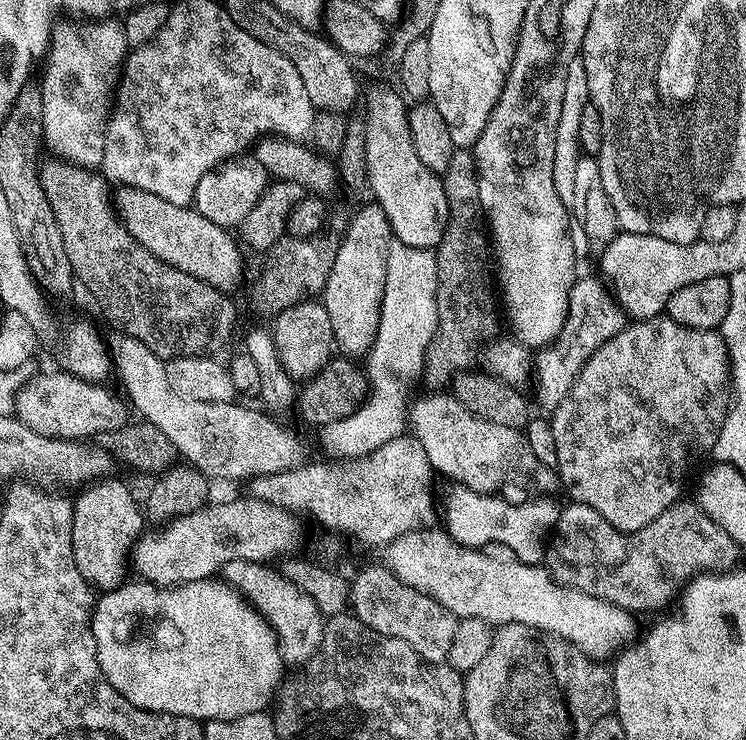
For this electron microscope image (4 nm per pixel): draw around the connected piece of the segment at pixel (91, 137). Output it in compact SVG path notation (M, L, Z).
M64 18L64 21L53 23L52 26L52 38L48 42L48 50L46 53L46 59L44 64L44 77L38 81L38 87L40 89L40 130L42 133L42 144L45 149L48 148L53 157L59 158L61 161L76 164L79 168L91 168L95 169L100 163L102 154L104 153L104 129L108 127L108 117L112 111L114 103L114 97L116 94L116 85L120 82L120 69L124 67L124 57L128 55L130 51L130 45L126 37L124 36L124 26L119 19L116 18L100 18L104 20L92 20L89 24L79 24L76 20L66 20L70 18Z

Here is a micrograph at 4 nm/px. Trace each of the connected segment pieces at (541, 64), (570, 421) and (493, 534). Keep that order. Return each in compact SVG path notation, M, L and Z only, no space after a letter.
M521 31L514 49L511 67L504 85L500 90L500 99L494 110L488 115L488 121L474 145L476 157L476 181L478 198L486 224L492 227L490 244L494 249L494 260L500 263L500 288L504 291L502 308L508 311L506 324L512 327L511 335L525 348L539 350L545 344L551 344L562 328L562 322L568 309L568 298L572 282L578 275L574 250L568 233L570 213L565 197L558 194L552 177L552 138L553 129L550 120L544 117L544 92L552 88L551 64L559 58L556 47L560 36L556 32Z
M652 314L647 318L640 319L638 321L629 323L618 334L614 334L614 338L610 338L602 346L598 346L598 350L592 352L592 356L582 366L582 370L576 376L576 380L572 384L572 388L569 389L564 401L562 401L557 408L551 413L550 419L552 421L552 429L554 430L554 443L558 445L558 458L556 459L555 467L558 469L558 480L565 488L566 491L572 495L571 499L577 504L585 504L598 510L604 518L612 523L616 529L620 532L636 532L642 525L648 523L653 516L662 508L668 508L669 505L677 503L681 499L680 487L684 484L684 475L688 472L688 459L692 456L692 448L696 452L704 452L707 450L715 449L716 438L720 434L720 426L724 422L724 414L728 410L730 403L730 365L728 363L728 348L724 345L724 337L720 335L719 331L715 328L685 328L684 325L674 322L667 314Z
M455 485L442 508L446 516L445 531L467 548L500 544L514 551L515 556L527 564L540 564L547 534L555 527L559 505L548 496L536 496L520 504L512 504L498 494L476 492L464 485Z

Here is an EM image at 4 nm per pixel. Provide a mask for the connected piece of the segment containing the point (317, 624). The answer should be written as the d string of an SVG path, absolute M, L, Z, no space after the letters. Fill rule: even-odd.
M235 560L224 567L222 576L268 619L269 626L275 630L280 641L280 658L285 665L303 666L316 655L324 633L320 611L303 590L284 577L283 571L276 569L275 572L272 566L259 560Z

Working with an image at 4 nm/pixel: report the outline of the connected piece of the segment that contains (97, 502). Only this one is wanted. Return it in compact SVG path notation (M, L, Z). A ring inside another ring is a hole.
M100 478L87 485L80 497L75 497L72 506L72 549L74 550L74 562L88 583L96 590L111 590L119 588L125 583L124 576L130 572L130 557L132 549L136 547L137 540L140 539L146 528L146 516L136 505L136 500L132 497L132 492L120 480L113 478Z

